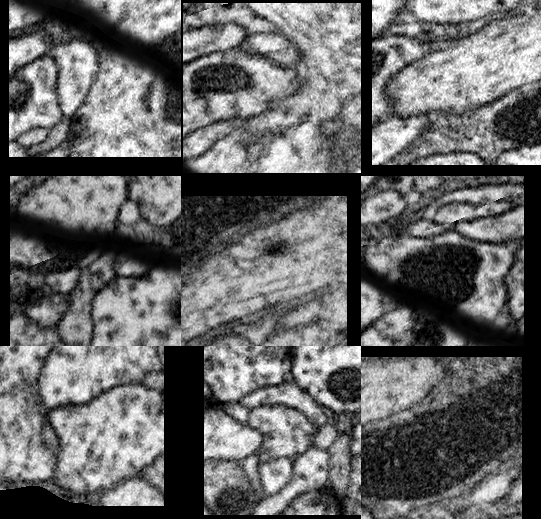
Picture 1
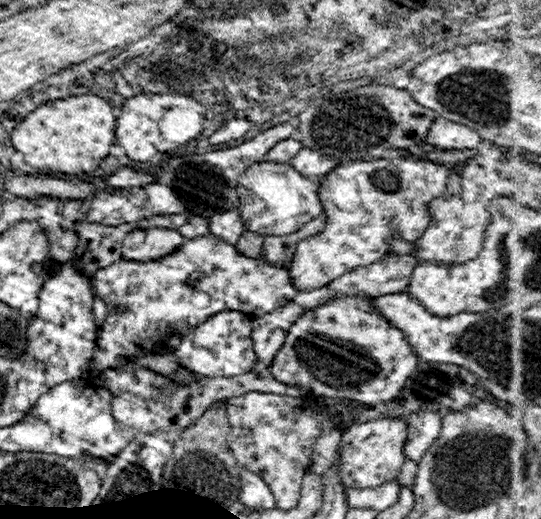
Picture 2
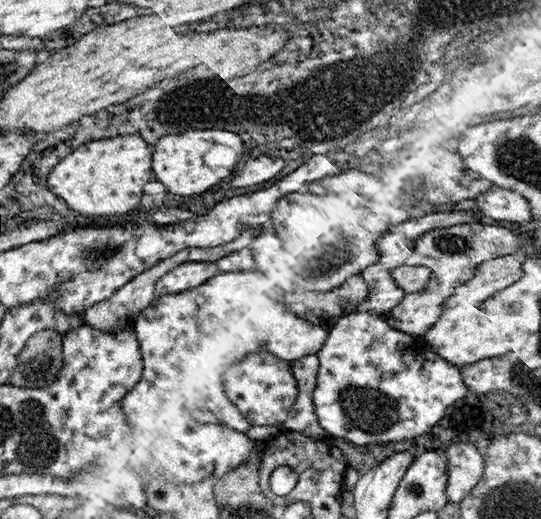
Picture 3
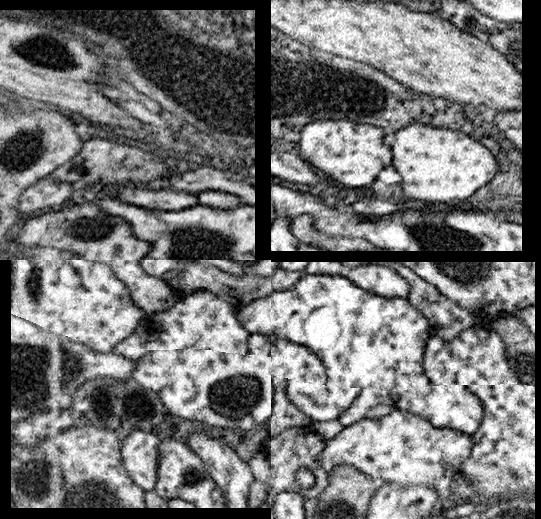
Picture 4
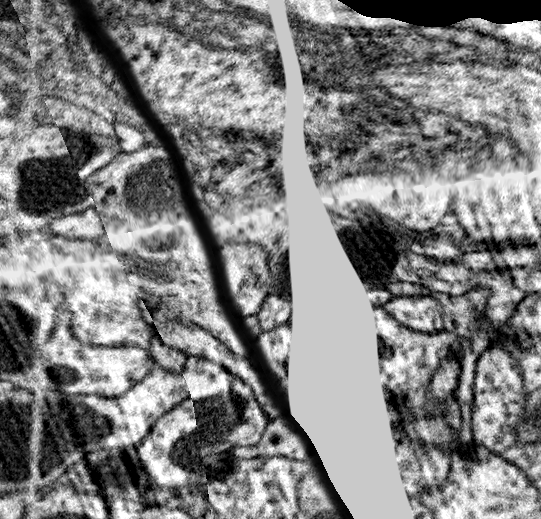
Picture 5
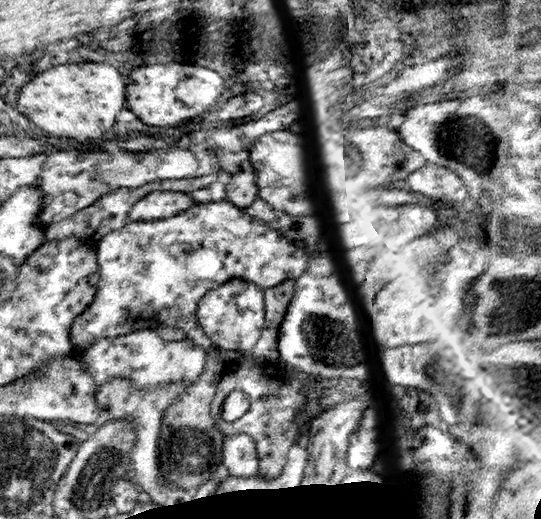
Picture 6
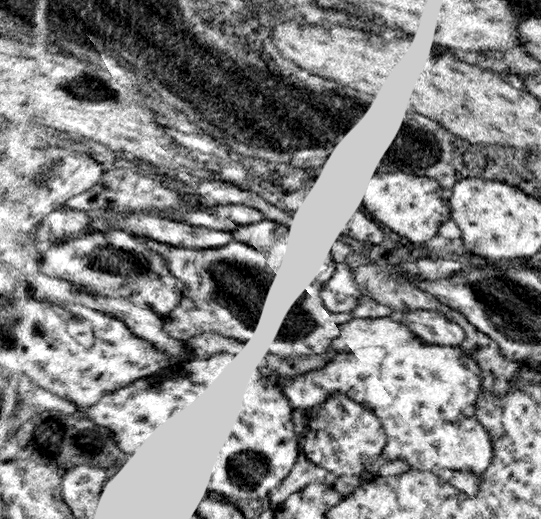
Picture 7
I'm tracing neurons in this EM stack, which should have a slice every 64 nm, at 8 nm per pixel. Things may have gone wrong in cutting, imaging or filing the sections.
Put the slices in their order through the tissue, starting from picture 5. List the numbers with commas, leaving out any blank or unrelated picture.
5, 2, 6, 3, 4, 7, 1

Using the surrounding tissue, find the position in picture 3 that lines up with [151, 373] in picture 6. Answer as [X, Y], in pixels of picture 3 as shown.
[193, 454]

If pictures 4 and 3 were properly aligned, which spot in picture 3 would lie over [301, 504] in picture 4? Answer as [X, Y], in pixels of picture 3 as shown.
[289, 508]

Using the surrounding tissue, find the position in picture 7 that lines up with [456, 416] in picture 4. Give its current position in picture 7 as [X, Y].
[464, 455]

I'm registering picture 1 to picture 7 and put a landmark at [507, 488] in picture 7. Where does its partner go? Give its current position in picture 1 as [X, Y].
[22, 423]

